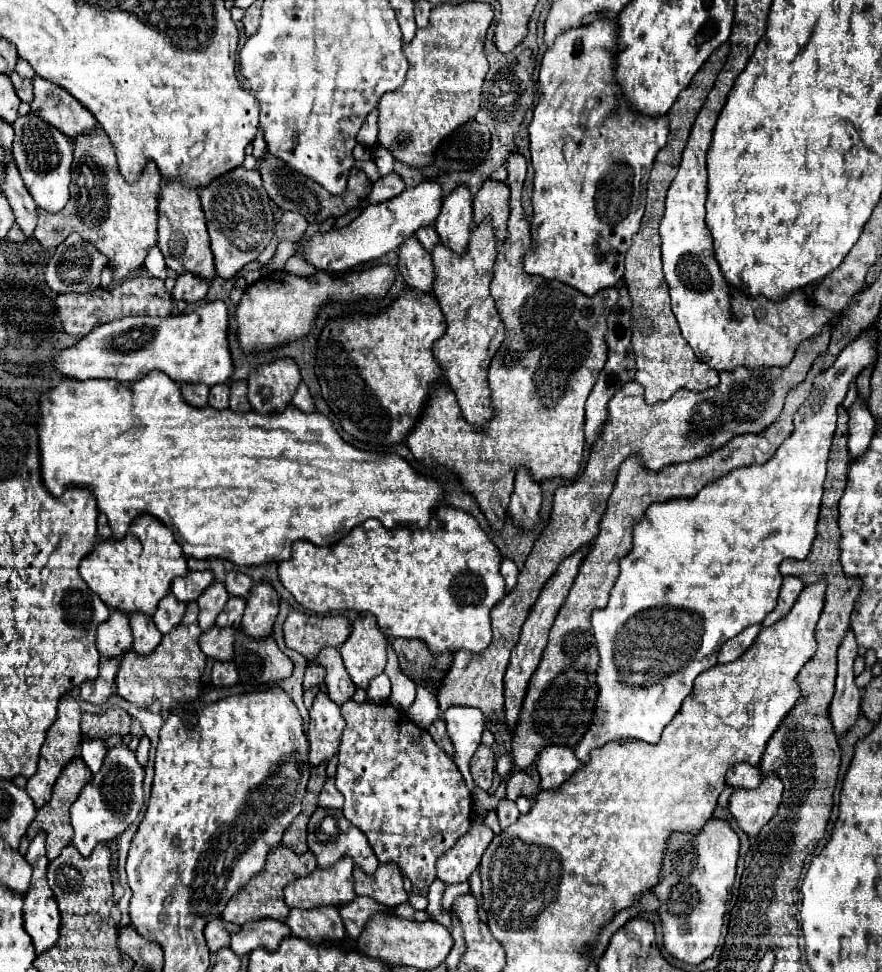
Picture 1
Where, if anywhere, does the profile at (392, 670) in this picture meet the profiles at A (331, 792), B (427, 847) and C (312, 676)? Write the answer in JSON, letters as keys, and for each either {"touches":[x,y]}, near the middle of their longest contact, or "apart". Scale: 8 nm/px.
{"A":"apart","B":{"touches":[396,706]},"C":"apart"}

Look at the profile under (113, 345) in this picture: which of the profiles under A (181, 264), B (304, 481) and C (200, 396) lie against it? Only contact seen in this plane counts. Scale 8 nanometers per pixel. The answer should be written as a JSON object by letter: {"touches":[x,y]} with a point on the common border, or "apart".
{"A":"apart","B":{"touches":[126,381]},"C":{"touches":[196,383]}}

